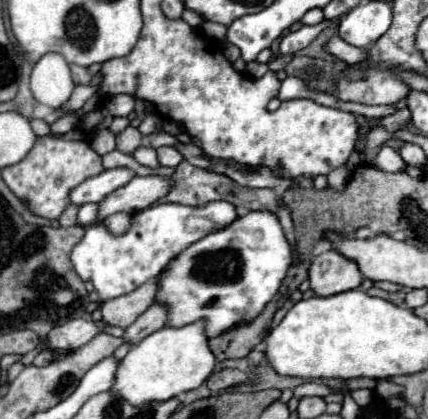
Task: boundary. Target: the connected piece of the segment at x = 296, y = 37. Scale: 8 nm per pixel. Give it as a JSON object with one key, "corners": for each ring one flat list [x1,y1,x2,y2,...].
{"corners":[[324,21,322,25,314,25,314,27,304,25,304,27,300,27,298,31,288,33,288,35,282,37,282,41,280,41,280,53,282,53,282,55,284,55,284,53,298,53,300,49,308,47,324,27,328,27,328,25,332,25,332,23,338,23,338,21]]}

